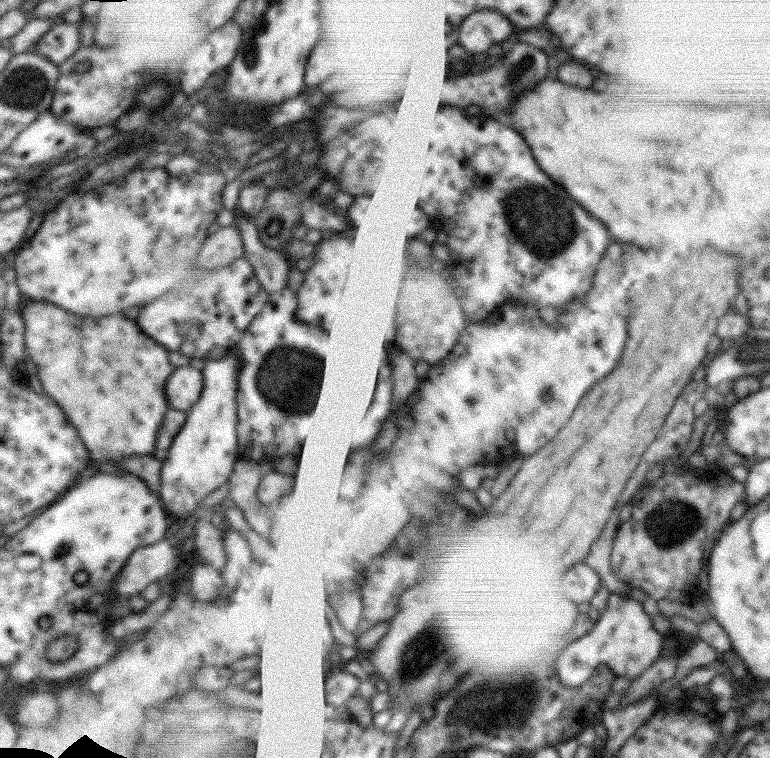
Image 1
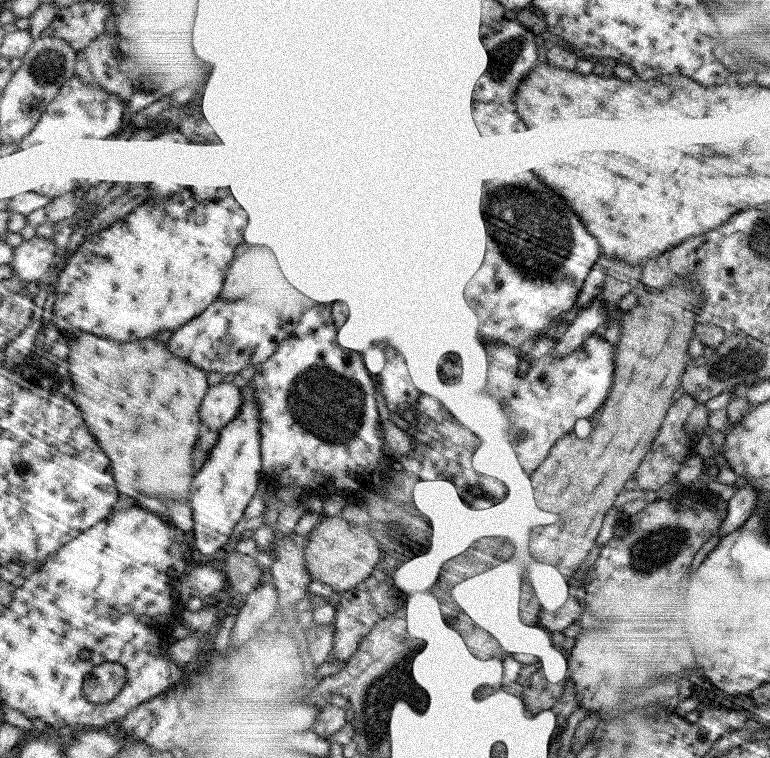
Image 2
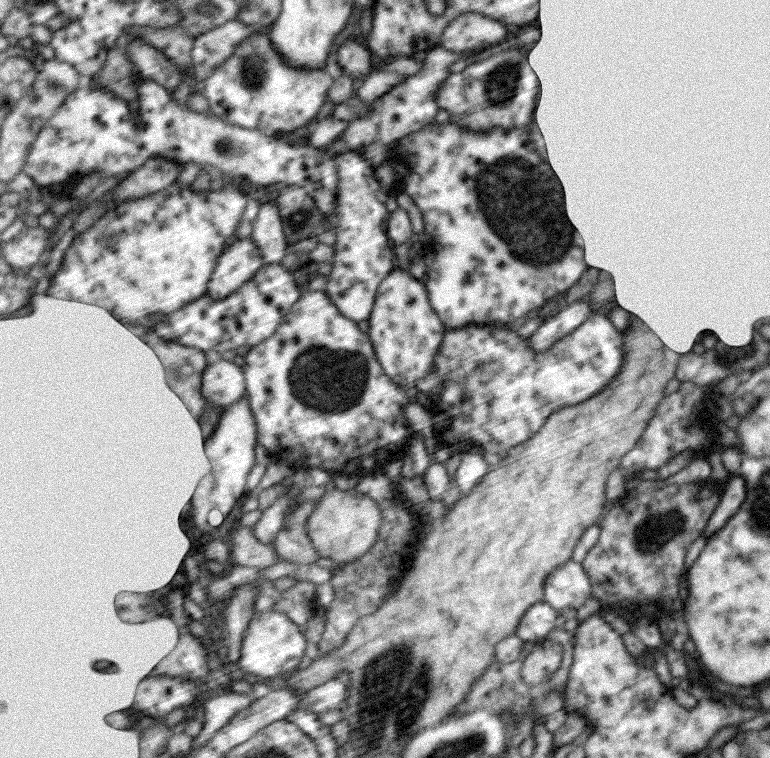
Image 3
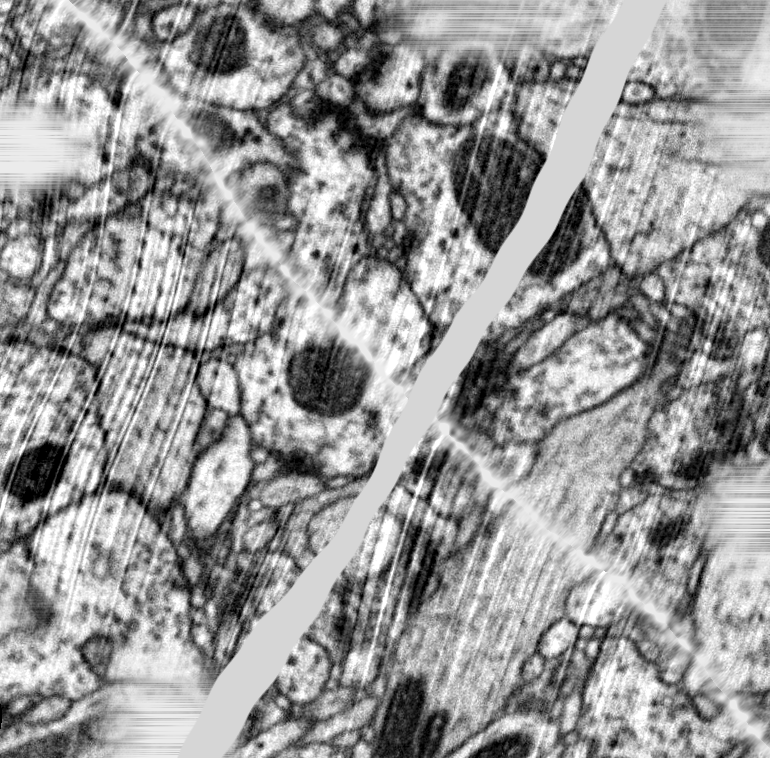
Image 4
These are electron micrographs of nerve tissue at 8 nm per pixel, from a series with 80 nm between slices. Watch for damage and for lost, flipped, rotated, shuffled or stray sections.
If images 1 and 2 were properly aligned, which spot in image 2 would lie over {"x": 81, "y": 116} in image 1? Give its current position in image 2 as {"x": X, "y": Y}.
{"x": 104, "y": 94}

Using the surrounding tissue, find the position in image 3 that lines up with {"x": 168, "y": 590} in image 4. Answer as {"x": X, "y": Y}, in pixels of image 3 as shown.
{"x": 174, "y": 591}

